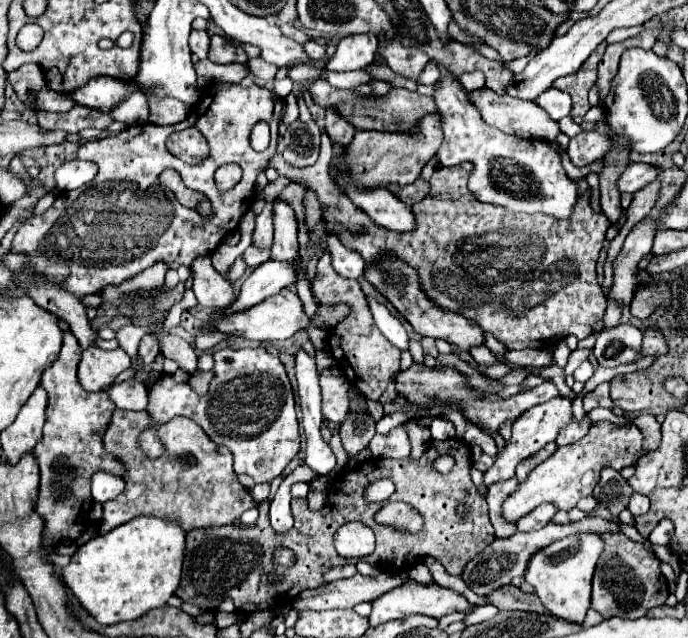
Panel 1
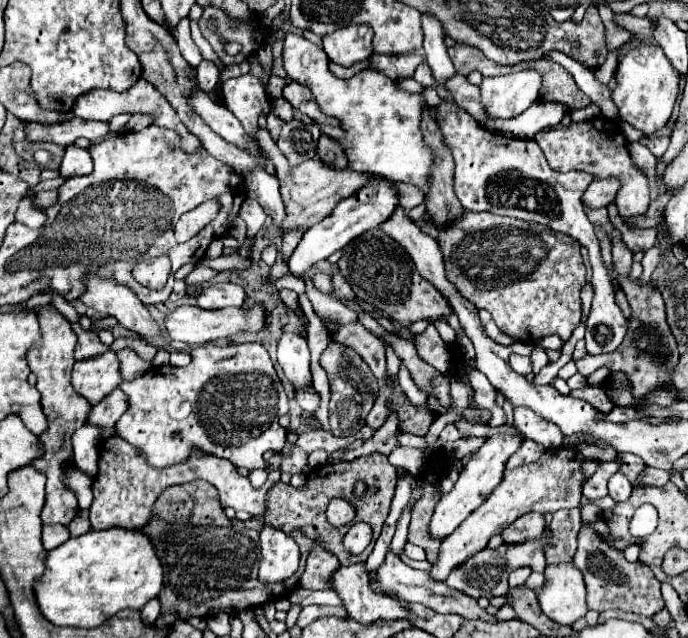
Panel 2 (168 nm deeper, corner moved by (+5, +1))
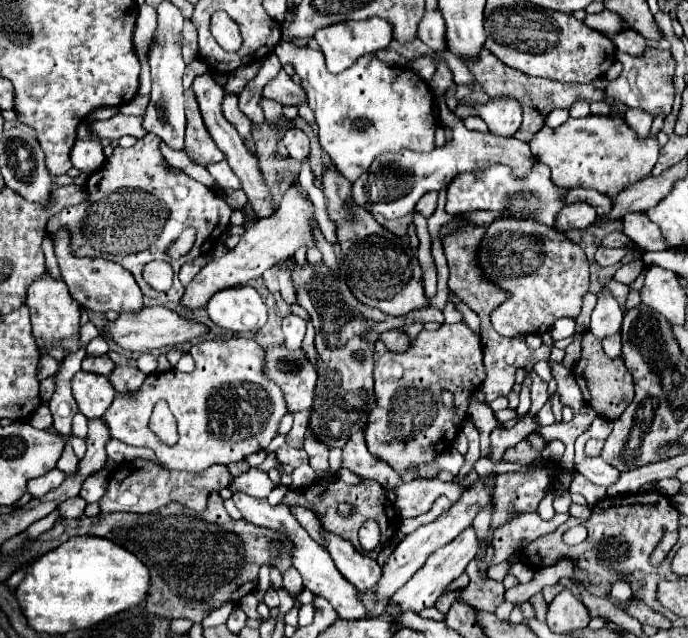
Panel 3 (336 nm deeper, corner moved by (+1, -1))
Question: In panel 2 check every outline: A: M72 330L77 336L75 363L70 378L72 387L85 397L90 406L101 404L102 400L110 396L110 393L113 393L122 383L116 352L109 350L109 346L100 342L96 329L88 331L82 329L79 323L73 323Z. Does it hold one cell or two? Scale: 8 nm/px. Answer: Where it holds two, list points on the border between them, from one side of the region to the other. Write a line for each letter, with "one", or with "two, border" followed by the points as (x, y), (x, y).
A: two, border (108, 350), (101, 355), (75, 360)

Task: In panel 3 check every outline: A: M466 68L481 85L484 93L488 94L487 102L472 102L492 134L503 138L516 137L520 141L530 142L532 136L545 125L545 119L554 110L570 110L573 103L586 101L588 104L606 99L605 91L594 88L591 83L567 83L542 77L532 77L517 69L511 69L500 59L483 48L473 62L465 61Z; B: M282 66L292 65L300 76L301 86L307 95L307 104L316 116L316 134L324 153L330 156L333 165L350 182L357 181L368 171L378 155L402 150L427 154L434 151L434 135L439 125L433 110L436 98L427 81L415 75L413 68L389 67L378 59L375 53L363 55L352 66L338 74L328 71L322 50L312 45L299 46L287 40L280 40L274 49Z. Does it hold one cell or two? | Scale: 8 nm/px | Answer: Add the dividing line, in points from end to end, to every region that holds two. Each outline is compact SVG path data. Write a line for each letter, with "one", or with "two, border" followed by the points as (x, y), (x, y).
A: two, border (489, 98), (509, 95), (521, 104), (522, 119), (513, 136)
B: one

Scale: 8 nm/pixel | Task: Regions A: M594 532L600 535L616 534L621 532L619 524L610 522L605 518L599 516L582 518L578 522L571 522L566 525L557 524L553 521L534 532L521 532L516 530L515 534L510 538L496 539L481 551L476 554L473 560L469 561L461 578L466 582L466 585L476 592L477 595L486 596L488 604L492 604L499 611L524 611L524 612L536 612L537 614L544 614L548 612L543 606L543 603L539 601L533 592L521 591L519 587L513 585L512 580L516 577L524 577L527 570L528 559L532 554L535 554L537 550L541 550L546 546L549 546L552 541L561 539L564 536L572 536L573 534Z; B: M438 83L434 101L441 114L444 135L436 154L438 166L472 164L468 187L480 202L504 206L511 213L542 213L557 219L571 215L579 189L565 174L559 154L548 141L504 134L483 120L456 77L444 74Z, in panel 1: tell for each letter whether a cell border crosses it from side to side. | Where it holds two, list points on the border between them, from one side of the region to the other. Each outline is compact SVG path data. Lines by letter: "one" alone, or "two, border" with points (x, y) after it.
A: two, border (511, 583), (497, 587), (486, 595)
B: one

